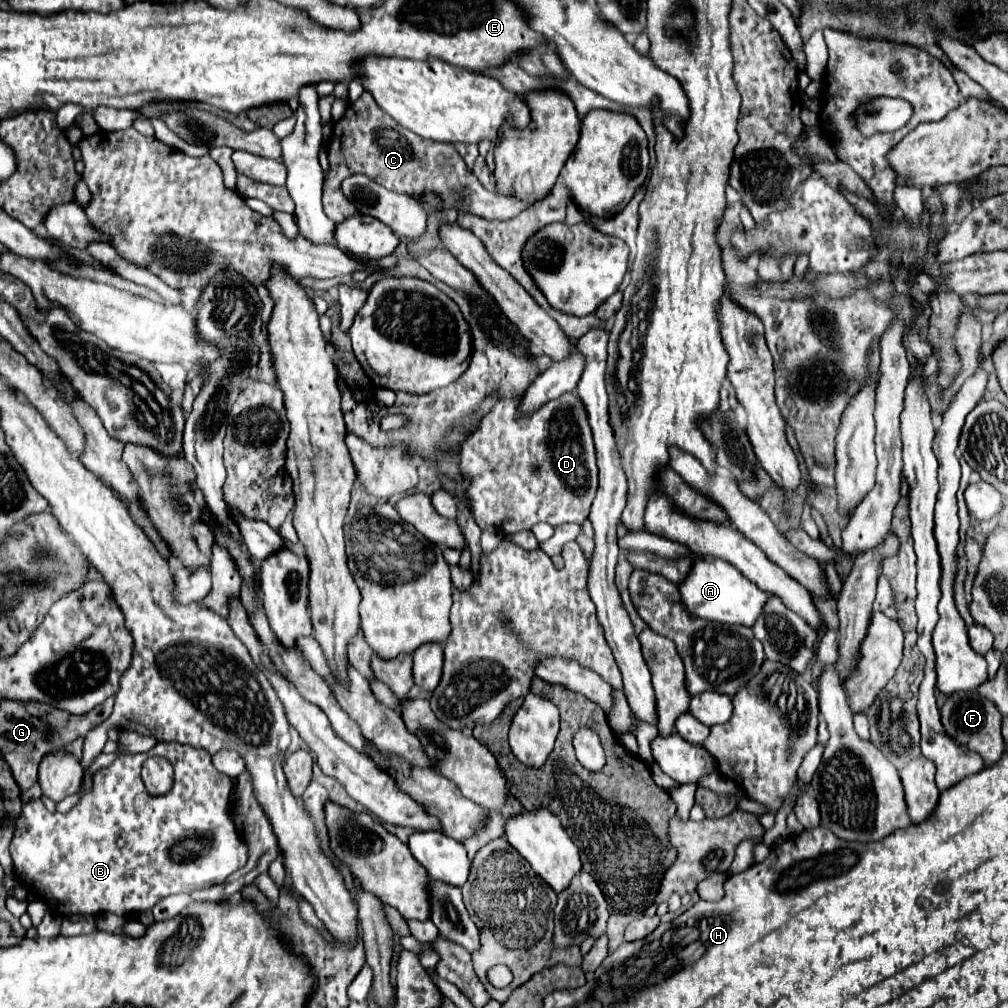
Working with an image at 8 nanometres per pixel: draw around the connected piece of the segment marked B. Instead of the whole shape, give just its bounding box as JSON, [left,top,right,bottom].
[10,742,248,916]

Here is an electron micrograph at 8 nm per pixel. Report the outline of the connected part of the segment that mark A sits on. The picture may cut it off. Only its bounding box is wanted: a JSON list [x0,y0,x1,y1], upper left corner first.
[678,558,766,626]

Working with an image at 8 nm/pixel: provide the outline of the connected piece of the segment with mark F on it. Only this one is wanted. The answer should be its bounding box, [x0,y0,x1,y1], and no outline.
[940,690,1004,766]

